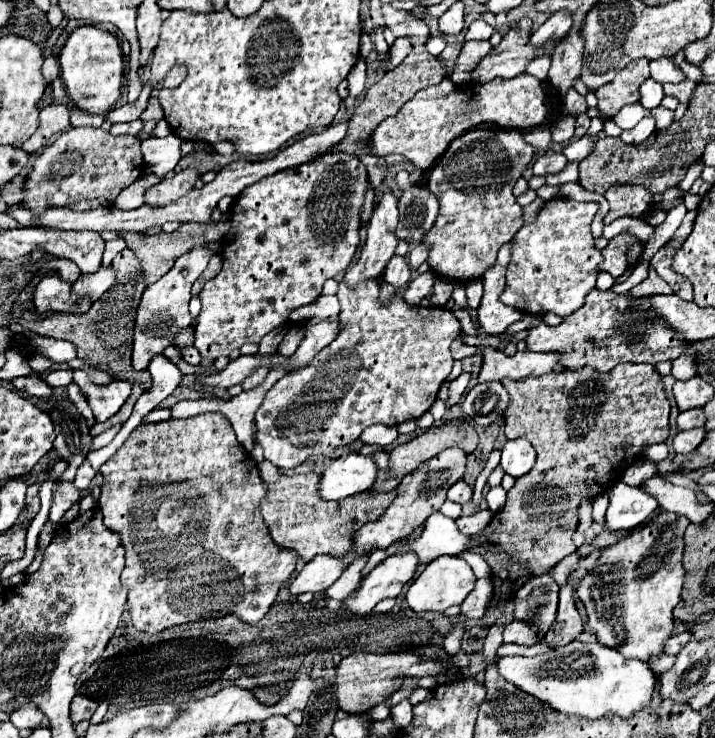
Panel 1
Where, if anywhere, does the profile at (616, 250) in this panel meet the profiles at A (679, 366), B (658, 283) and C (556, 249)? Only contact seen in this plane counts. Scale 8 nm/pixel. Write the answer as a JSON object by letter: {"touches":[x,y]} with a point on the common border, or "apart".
{"A":"apart","B":"apart","C":{"touches":[601,261]}}

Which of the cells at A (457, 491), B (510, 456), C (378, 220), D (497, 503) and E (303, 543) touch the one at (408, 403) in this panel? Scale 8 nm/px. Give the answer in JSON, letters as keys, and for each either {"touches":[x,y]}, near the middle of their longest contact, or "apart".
{"A":"apart","B":"apart","C":{"touches":[360,282]},"D":"apart","E":{"touches":[271,463]}}

